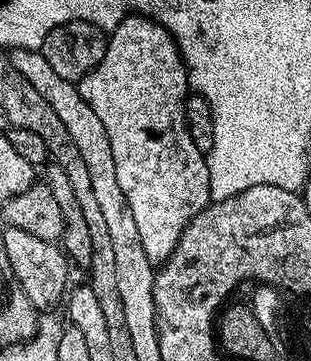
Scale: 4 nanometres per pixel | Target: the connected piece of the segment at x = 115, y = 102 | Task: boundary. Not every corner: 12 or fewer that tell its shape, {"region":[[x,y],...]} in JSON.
{"region":[[149,16],[78,81],[146,258],[212,200],[188,68]]}

